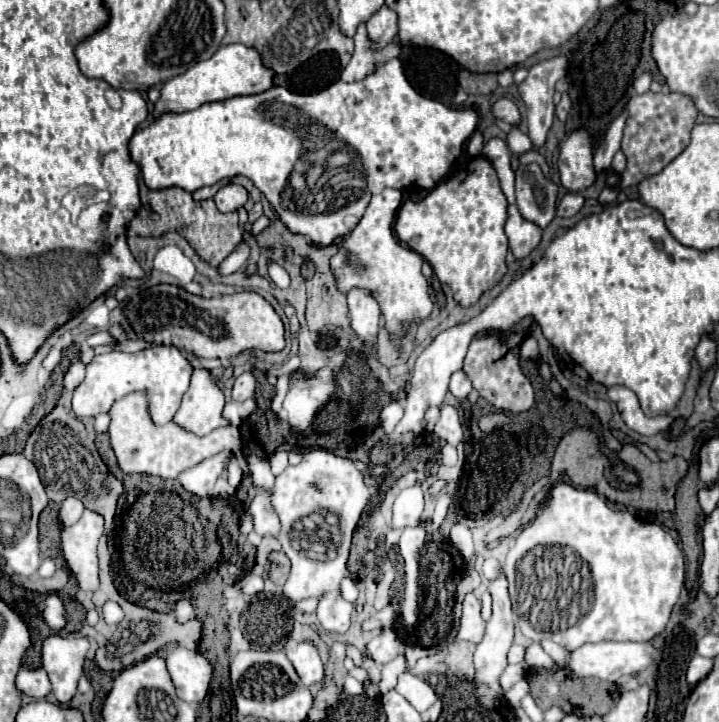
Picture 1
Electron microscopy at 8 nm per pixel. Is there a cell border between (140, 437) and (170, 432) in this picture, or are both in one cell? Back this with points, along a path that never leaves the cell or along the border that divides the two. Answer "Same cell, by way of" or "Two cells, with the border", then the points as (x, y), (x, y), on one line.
Same cell, by way of (155, 442)

